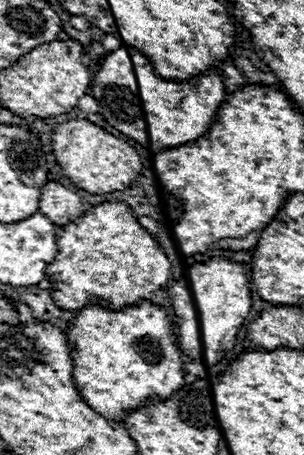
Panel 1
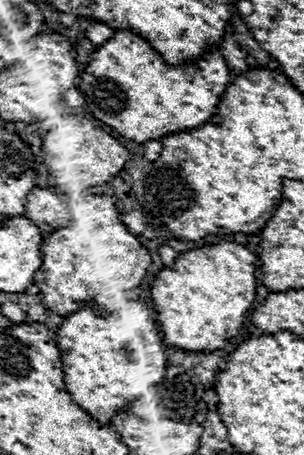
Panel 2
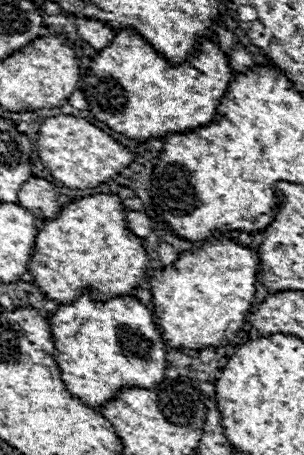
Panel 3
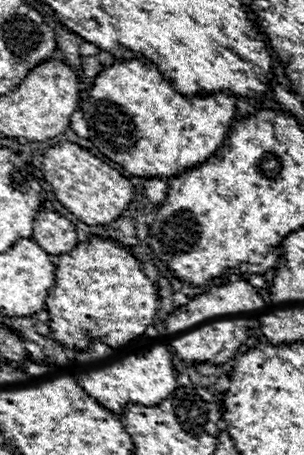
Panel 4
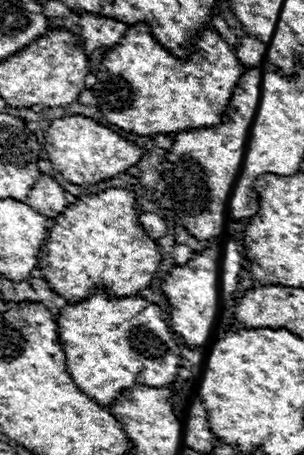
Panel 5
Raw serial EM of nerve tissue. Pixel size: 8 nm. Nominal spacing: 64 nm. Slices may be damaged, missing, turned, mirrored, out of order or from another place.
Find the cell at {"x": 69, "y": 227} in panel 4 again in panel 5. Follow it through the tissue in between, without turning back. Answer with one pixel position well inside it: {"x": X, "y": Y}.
{"x": 48, "y": 197}

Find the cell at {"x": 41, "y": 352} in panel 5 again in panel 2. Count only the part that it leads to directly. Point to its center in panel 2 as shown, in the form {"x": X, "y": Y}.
{"x": 19, "y": 370}

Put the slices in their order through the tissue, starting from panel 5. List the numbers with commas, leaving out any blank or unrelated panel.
5, 3, 2, 1, 4

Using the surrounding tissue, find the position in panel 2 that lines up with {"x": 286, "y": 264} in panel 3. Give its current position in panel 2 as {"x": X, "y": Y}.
{"x": 284, "y": 258}

